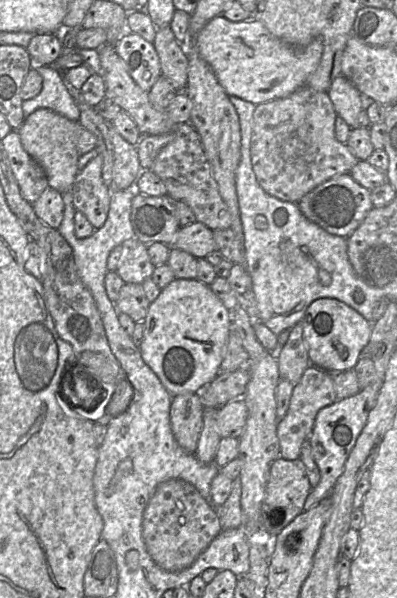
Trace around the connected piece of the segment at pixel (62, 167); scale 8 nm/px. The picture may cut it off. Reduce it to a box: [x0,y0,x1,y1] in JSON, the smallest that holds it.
[18,108,82,193]

